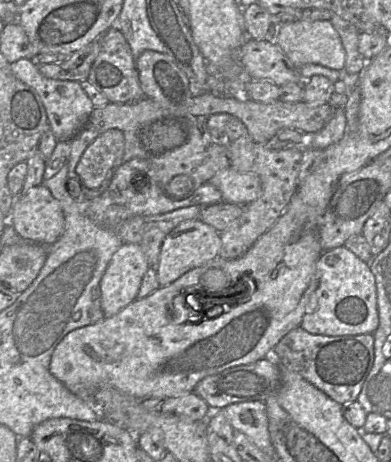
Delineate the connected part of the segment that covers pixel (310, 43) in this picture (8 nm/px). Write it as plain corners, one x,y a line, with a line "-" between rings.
294,21
279,23
276,45
300,69
306,64
319,64
331,69
342,70
346,64
346,52
340,35
328,21

